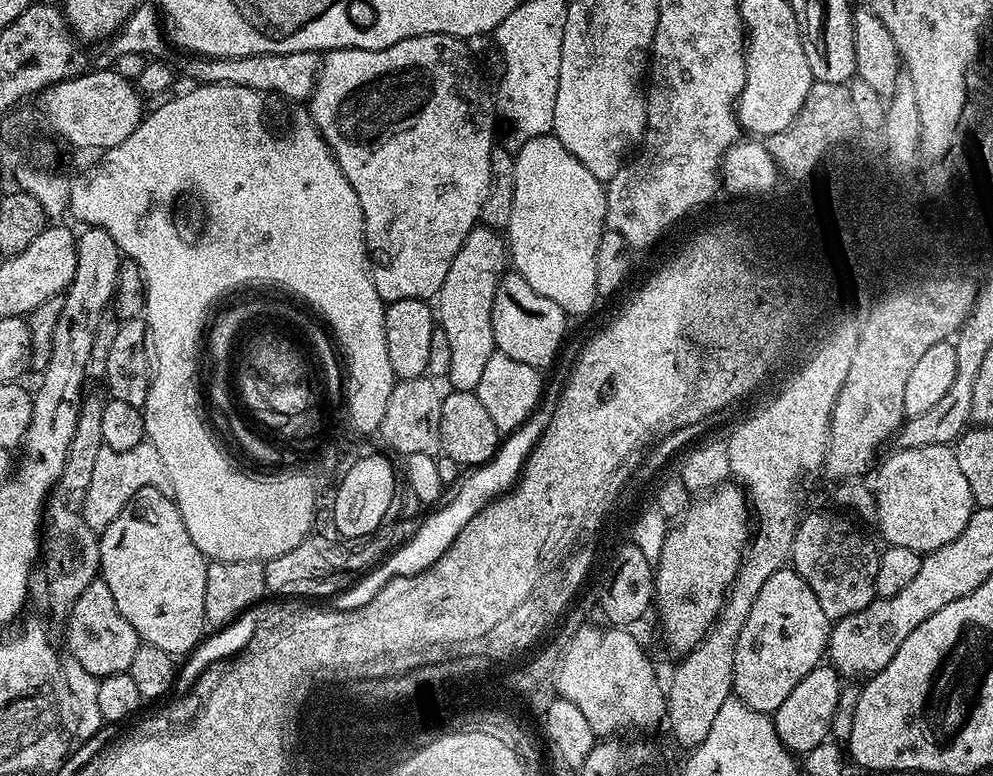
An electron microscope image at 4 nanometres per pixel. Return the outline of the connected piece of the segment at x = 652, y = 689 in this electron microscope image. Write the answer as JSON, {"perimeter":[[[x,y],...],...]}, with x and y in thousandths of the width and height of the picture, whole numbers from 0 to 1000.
{"perimeter":[[[624,807],[613,808],[606,820],[599,813],[584,816],[575,836],[571,839],[571,854],[565,863],[563,872],[566,876],[567,901],[578,905],[590,930],[599,941],[601,950],[616,951],[621,946],[632,946],[635,938],[661,938],[666,937],[671,923],[671,892],[667,885],[667,876],[661,872],[649,835],[635,820],[635,813]]]}

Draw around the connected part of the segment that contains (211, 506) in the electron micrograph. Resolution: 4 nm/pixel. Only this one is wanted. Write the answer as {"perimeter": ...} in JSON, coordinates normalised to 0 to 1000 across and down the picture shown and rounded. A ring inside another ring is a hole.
{"perimeter":[[[203,108],[200,111],[193,111],[190,119],[185,119],[182,124],[174,122],[167,131],[167,137],[162,137],[161,140],[148,146],[145,153],[142,155],[141,161],[135,168],[135,173],[131,173],[131,178],[127,178],[127,183],[123,183],[119,188],[108,192],[104,197],[105,207],[102,211],[97,211],[94,216],[89,216],[86,222],[81,222],[76,228],[72,228],[70,238],[68,241],[68,273],[77,284],[82,284],[82,290],[92,291],[95,294],[106,294],[111,302],[111,307],[115,307],[115,312],[121,318],[122,326],[128,334],[135,338],[136,344],[140,345],[141,352],[145,356],[145,406],[144,411],[149,420],[149,441],[151,445],[152,457],[155,460],[155,478],[153,481],[153,496],[149,504],[149,518],[147,522],[147,567],[148,571],[155,575],[155,580],[159,580],[159,585],[163,585],[165,591],[165,607],[167,610],[167,624],[171,630],[171,638],[176,644],[179,657],[183,662],[183,673],[187,673],[187,683],[191,688],[191,693],[195,698],[195,704],[199,704],[199,709],[210,723],[223,722],[224,724],[244,724],[245,722],[261,722],[269,724],[275,722],[277,716],[288,714],[292,709],[296,709],[306,696],[311,695],[312,687],[310,684],[314,680],[314,664],[318,660],[318,642],[320,642],[320,629],[310,629],[310,617],[302,619],[302,610],[300,608],[286,608],[282,613],[274,613],[274,619],[254,619],[254,613],[242,613],[242,608],[238,608],[238,603],[234,603],[234,598],[230,598],[230,593],[226,593],[226,588],[222,588],[222,582],[218,582],[218,572],[213,572],[213,567],[209,567],[209,557],[205,557],[205,546],[201,546],[201,531],[197,531],[197,524],[201,518],[201,503],[203,499],[202,491],[193,479],[193,454],[197,454],[197,428],[201,428],[201,412],[205,412],[205,397],[209,397],[209,387],[218,387],[218,381],[222,381],[222,376],[226,376],[226,371],[234,371],[234,366],[246,366],[246,361],[278,361],[278,366],[290,366],[290,371],[298,371],[298,376],[306,376],[307,384],[310,387],[319,387],[322,397],[327,397],[330,401],[330,409],[336,410],[338,418],[338,428],[343,428],[344,437],[350,442],[350,454],[354,454],[354,459],[359,459],[359,469],[354,469],[354,526],[350,532],[354,535],[358,555],[375,557],[375,559],[382,558],[383,545],[385,539],[389,539],[389,528],[393,523],[393,508],[397,503],[400,492],[400,485],[397,482],[397,472],[393,472],[393,451],[389,451],[389,410],[387,409],[387,398],[389,388],[383,383],[381,374],[375,362],[375,352],[371,338],[371,318],[367,311],[367,282],[365,281],[365,265],[361,260],[361,250],[356,250],[356,240],[352,240],[352,235],[348,235],[348,224],[344,224],[344,219],[340,214],[340,209],[336,204],[336,198],[330,192],[330,184],[324,178],[324,173],[318,166],[318,160],[314,155],[314,149],[310,144],[309,138],[303,137],[301,133],[287,129],[285,124],[277,124],[271,119],[261,119],[260,116],[248,116],[248,111],[232,111],[231,108]],[[177,284],[182,284],[185,289],[194,289],[195,293],[201,294],[201,299],[205,305],[202,309],[188,309],[187,305],[181,300],[181,294],[177,290]]]}

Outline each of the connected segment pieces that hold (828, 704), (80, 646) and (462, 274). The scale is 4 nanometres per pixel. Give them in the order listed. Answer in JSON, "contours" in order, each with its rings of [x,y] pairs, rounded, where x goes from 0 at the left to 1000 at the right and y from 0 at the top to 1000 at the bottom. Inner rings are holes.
{"contours":[[[[828,853],[800,889],[796,889],[796,896],[788,910],[779,919],[781,929],[781,945],[789,964],[793,964],[799,972],[809,972],[820,966],[829,954],[837,950],[837,925],[840,915],[843,914],[844,897],[848,885],[848,872],[841,861]]],[[[104,745],[93,747],[87,760],[79,765],[67,789],[68,805],[64,809],[64,820],[68,827],[67,844],[100,874],[128,866],[143,826],[135,807],[131,807],[131,802],[123,796],[123,786],[119,786],[119,776],[115,776],[115,765],[111,765],[111,755],[107,755]]],[[[480,291],[469,302],[465,322],[457,327],[457,338],[453,338],[453,349],[449,352],[449,363],[445,363],[443,376],[437,384],[437,406],[442,427],[447,428],[449,441],[453,441],[453,477],[449,490],[460,505],[479,501],[481,487],[485,487],[485,476],[499,452],[495,419],[497,379],[509,349],[509,305],[501,295]]]]}

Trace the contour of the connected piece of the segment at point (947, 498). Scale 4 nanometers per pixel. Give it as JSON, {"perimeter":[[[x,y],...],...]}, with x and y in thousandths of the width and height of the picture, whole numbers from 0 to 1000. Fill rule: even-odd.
{"perimeter":[[[946,572],[902,580],[888,598],[881,604],[882,620],[877,620],[876,628],[882,642],[880,670],[886,674],[886,686],[895,702],[934,714],[953,704],[953,698],[961,698],[973,683],[981,646],[977,621],[965,602],[962,576]]]}

